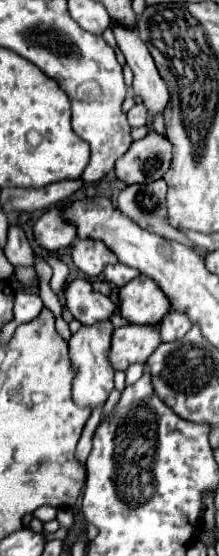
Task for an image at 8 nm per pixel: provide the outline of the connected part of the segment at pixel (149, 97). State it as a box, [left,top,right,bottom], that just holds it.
[113,24,169,132]

